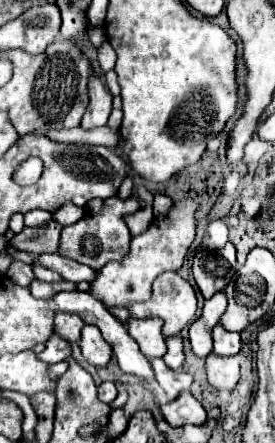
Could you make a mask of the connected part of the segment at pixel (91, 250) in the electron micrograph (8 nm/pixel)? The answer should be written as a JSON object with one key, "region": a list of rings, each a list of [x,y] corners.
{"region":[[[112,196],[106,200],[104,208],[100,214],[86,214],[82,220],[78,220],[72,226],[66,226],[62,230],[62,238],[60,238],[60,254],[66,254],[66,258],[72,258],[80,264],[90,266],[92,270],[100,270],[104,264],[108,264],[110,260],[122,260],[124,254],[128,254],[130,250],[130,230],[124,222],[124,216],[134,214],[140,208],[136,198],[128,198],[128,200],[120,200],[118,196]]]}

